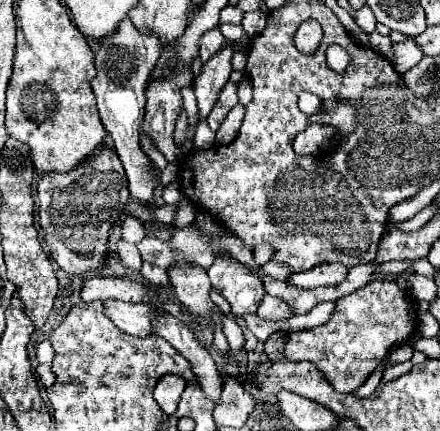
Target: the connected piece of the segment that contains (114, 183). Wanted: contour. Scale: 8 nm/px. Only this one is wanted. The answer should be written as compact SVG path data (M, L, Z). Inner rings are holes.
M100 145L74 171L46 173L38 183L38 215L52 259L68 273L84 273L104 265L108 231L130 199L124 167L110 145Z

